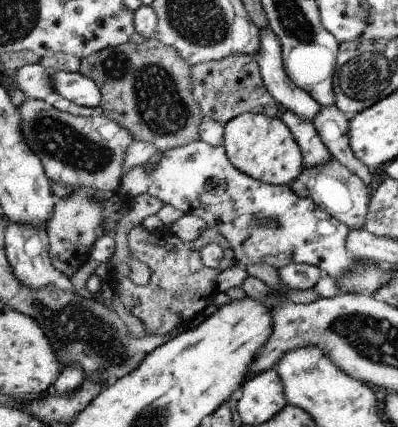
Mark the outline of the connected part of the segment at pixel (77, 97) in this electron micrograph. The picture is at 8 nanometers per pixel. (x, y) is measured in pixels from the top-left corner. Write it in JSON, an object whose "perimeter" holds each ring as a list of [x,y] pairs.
{"perimeter":[[[52,72],[52,82],[59,96],[77,105],[94,109],[103,103],[101,87],[79,72]]]}

